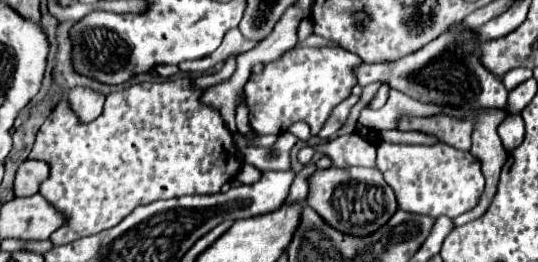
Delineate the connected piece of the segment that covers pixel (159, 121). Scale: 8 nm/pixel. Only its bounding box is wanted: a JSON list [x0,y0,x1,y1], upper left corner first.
[29,78,243,246]

